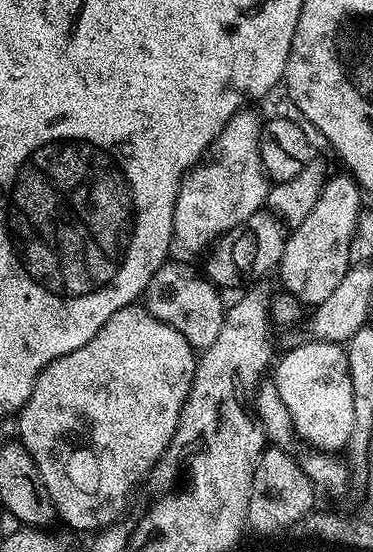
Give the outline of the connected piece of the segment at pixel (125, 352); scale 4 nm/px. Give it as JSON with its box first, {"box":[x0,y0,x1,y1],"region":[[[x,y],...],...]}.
{"box":[17,304,196,532],"region":[[[132,304],[113,312],[113,316],[109,316],[109,320],[105,320],[105,324],[101,324],[101,328],[93,336],[93,340],[89,340],[89,344],[53,360],[39,372],[29,400],[17,415],[17,421],[19,421],[17,438],[27,449],[29,456],[33,456],[33,464],[37,464],[37,472],[41,472],[41,480],[45,480],[45,488],[49,488],[49,496],[55,505],[55,513],[60,519],[64,518],[75,530],[102,532],[107,527],[116,525],[124,517],[122,514],[127,510],[127,501],[130,500],[135,485],[150,470],[154,471],[158,467],[163,453],[171,447],[175,430],[179,426],[179,413],[183,410],[183,405],[195,379],[196,361],[196,351],[186,342],[185,336],[181,332],[155,318],[142,305]]]}

